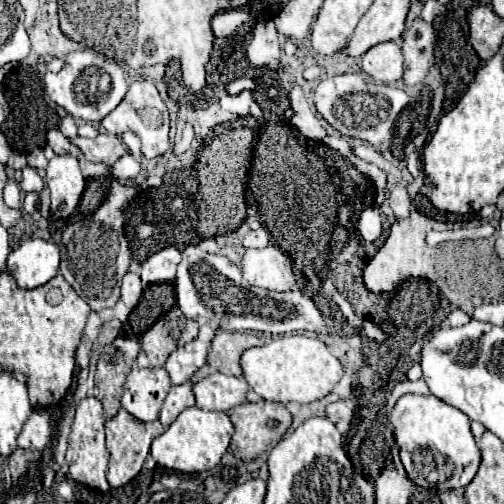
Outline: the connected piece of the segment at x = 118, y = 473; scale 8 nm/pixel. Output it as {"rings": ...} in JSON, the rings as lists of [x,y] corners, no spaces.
{"rings":[[[119,410],[117,416],[105,422],[105,434],[107,434],[107,452],[109,452],[109,472],[107,472],[107,482],[111,488],[125,486],[131,482],[143,468],[143,462],[149,454],[151,442],[163,434],[163,426],[159,420],[155,422],[139,422],[135,416],[131,416],[127,410]]]}

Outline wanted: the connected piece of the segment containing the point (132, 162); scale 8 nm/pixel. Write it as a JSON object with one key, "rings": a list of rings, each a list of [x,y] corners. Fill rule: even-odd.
{"rings":[[[127,152],[125,156],[121,156],[117,160],[117,164],[111,170],[119,180],[131,180],[139,174],[139,168],[141,168],[141,164],[135,160],[135,156],[131,152]]]}

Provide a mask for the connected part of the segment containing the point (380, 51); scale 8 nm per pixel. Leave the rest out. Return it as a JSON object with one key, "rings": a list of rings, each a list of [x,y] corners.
{"rings":[[[395,42],[377,44],[361,56],[361,66],[373,80],[393,84],[403,76],[401,48]]]}

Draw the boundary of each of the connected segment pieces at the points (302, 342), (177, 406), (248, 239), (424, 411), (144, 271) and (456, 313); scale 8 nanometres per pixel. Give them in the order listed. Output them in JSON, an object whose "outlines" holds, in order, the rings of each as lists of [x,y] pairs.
{"outlines":[[[[287,334],[259,348],[249,348],[241,356],[243,378],[249,386],[269,402],[309,404],[325,398],[343,376],[341,362],[315,336]]],[[[191,382],[181,384],[181,386],[171,386],[171,390],[169,390],[169,394],[167,394],[165,402],[163,402],[159,420],[167,428],[189,406],[195,406],[195,396],[191,392]]],[[[266,228],[249,231],[244,239],[243,245],[246,248],[264,248],[269,244],[270,234]]],[[[405,394],[391,410],[389,422],[395,426],[395,442],[407,476],[417,486],[427,490],[465,488],[477,474],[481,452],[473,440],[469,418],[461,410],[441,402],[433,394]]],[[[167,246],[153,256],[149,256],[141,264],[141,280],[143,284],[155,282],[171,282],[175,278],[177,266],[181,262],[181,252],[175,246]]],[[[453,308],[453,312],[451,312],[449,318],[447,318],[447,324],[449,324],[449,326],[461,326],[461,324],[467,324],[469,320],[471,320],[469,314],[465,314],[465,312],[459,310],[459,308]]]]}

